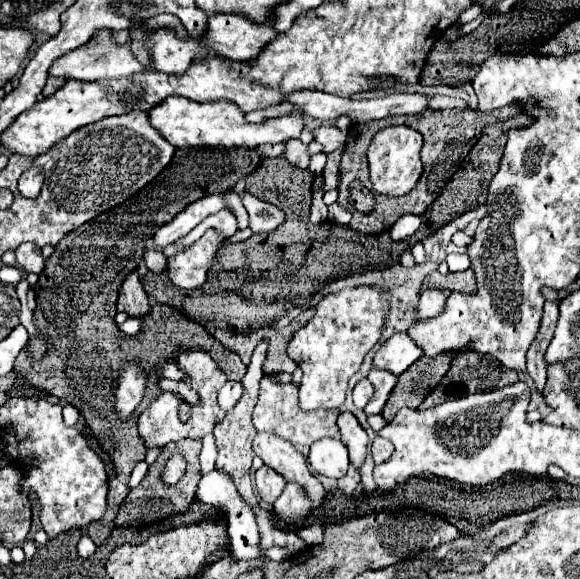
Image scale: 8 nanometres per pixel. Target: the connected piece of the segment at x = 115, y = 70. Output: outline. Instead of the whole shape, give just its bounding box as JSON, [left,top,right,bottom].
[50,30,144,80]

